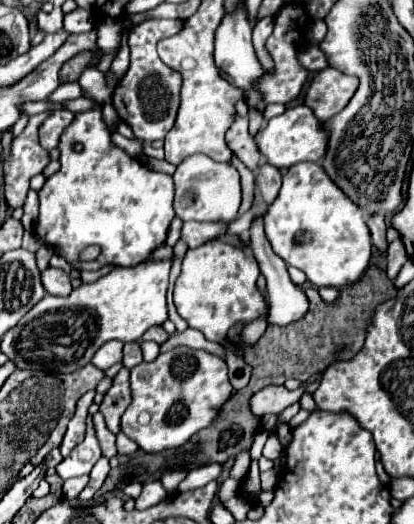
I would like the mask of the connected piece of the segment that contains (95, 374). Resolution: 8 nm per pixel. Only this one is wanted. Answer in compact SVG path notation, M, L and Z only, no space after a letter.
M87 364L87 366L83 366L83 368L79 368L79 370L71 372L71 374L63 374L63 376L61 376L61 384L65 384L65 386L63 386L63 412L61 412L61 416L59 416L59 420L57 420L57 426L49 432L47 442L45 442L45 444L31 456L31 460L19 470L17 478L27 476L27 474L47 456L47 452L49 452L51 448L55 448L55 446L61 444L61 438L63 438L63 434L65 434L65 430L67 430L67 422L69 422L69 418L71 418L73 412L75 412L75 402L77 402L87 390L93 390L101 378L103 378L103 372L101 372L99 368L95 368L93 364Z

